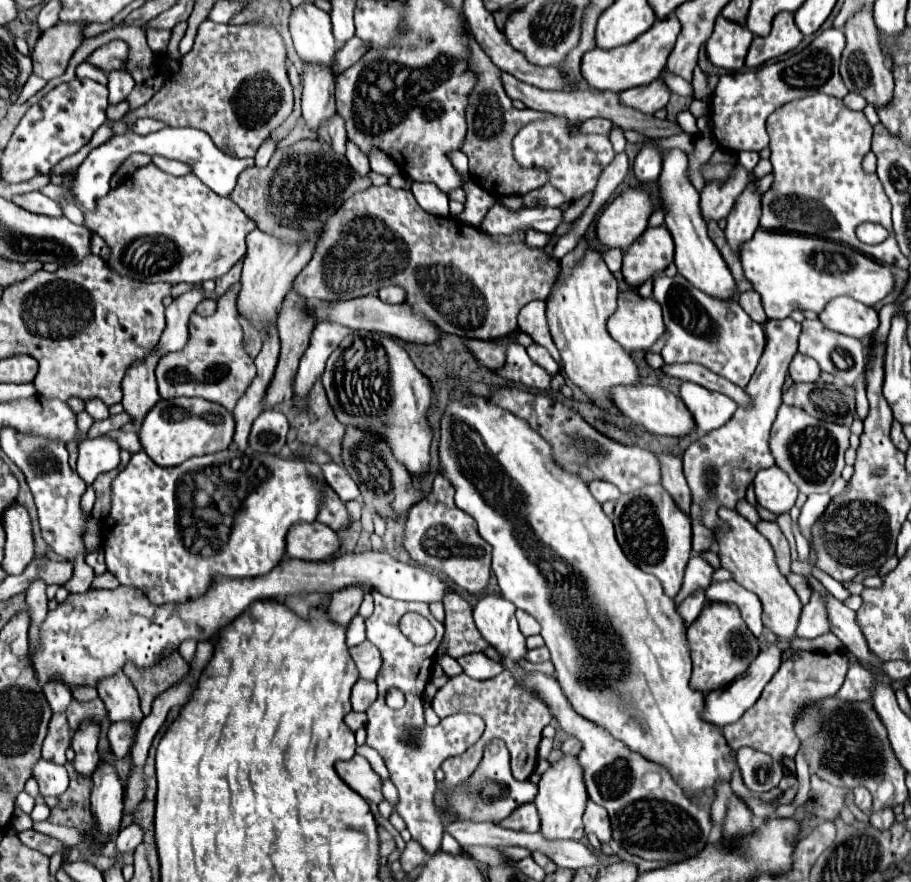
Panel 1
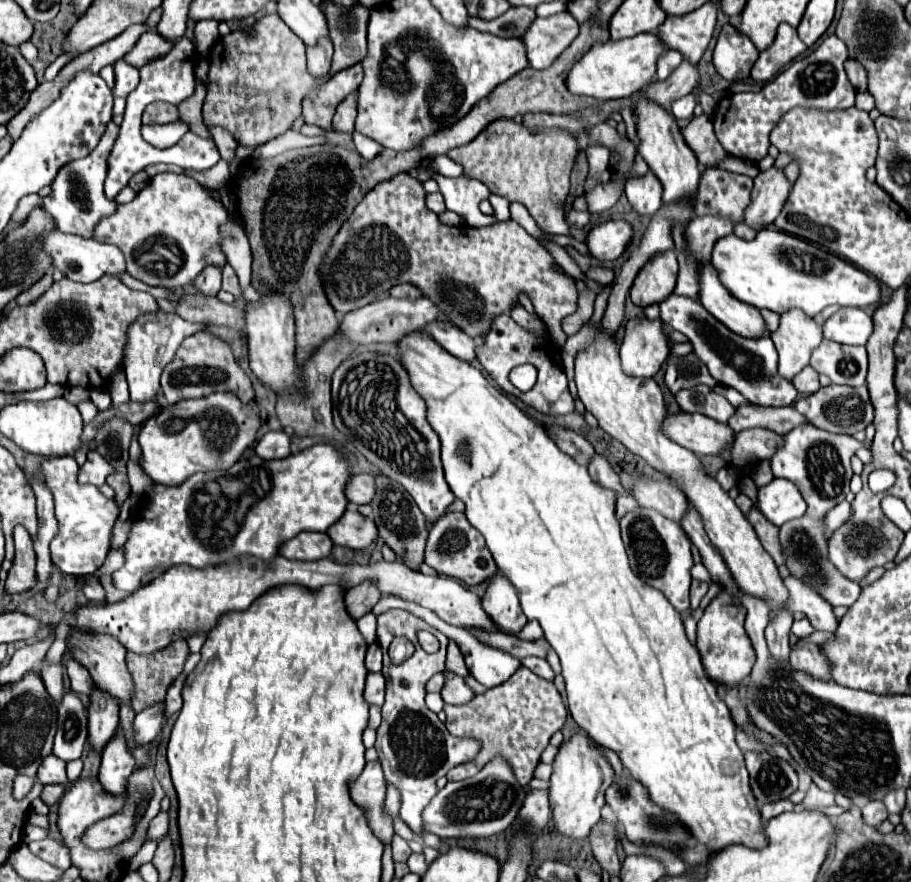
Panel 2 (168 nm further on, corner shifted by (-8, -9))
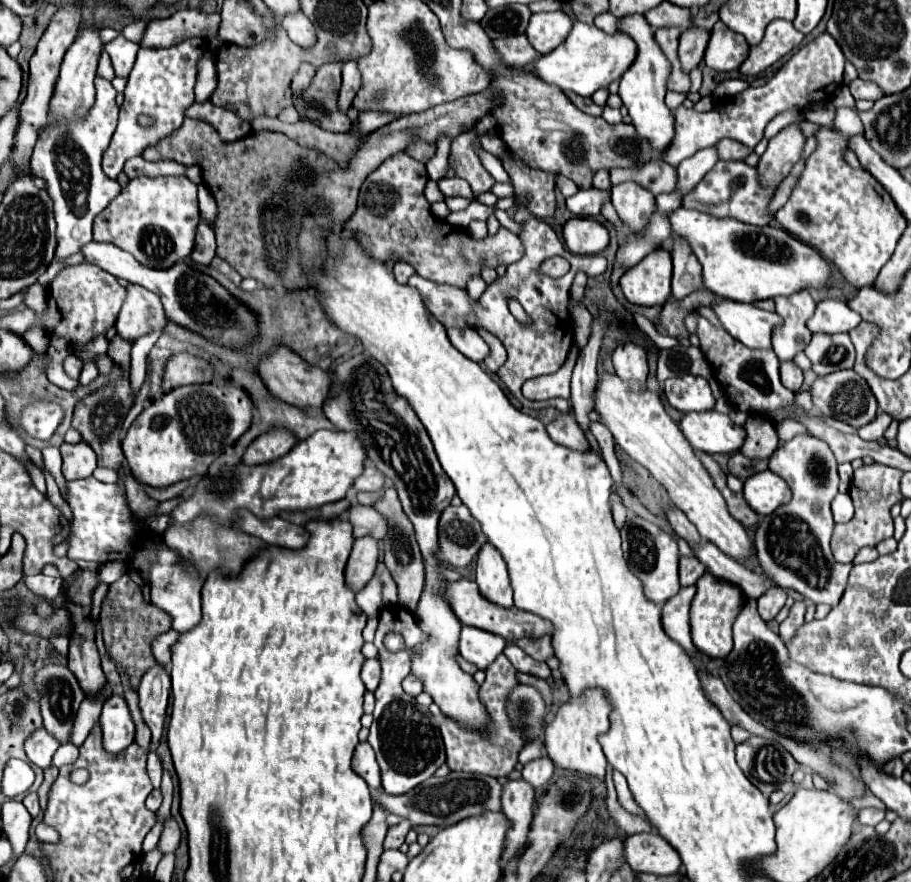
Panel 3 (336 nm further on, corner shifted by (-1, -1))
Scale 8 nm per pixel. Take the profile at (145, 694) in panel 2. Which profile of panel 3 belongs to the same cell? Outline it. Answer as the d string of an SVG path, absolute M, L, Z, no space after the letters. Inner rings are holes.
M123 575L119 581L109 585L109 591L101 607L101 631L105 639L105 649L115 661L117 671L129 677L133 691L137 691L143 673L147 673L147 669L155 667L157 663L151 651L153 639L159 633L167 633L169 629L171 629L169 613L155 607L153 603L147 603L141 595L141 589L129 579L129 575Z

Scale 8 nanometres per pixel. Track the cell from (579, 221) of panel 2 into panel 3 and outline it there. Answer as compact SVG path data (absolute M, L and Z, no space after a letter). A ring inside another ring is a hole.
M587 189L579 191L577 195L567 199L567 209L577 215L577 217L595 217L601 211L603 201L609 197L609 191L599 191L599 189Z

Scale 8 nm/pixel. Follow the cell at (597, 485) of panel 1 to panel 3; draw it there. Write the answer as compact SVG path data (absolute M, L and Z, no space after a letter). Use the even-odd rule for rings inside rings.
M561 415L557 421L549 423L547 425L547 433L549 437L559 443L559 445L565 445L573 451L579 451L579 453L585 453L589 451L589 441L585 437L585 433L581 431L581 427L577 425L575 419L571 419L569 415Z

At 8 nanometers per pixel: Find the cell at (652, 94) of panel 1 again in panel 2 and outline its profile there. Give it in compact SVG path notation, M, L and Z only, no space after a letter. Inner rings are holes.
M684 59L678 69L662 83L650 83L646 87L644 97L660 103L662 107L670 107L670 103L678 97L684 97L686 93L692 93L696 89L696 85L700 83L700 73L696 67L690 67L688 61Z

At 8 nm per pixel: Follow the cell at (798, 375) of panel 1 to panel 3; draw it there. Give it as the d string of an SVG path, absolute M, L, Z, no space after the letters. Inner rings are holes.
M785 361L781 363L781 381L783 385L787 385L787 389L791 391L799 391L803 385L803 371L795 365L795 361Z

